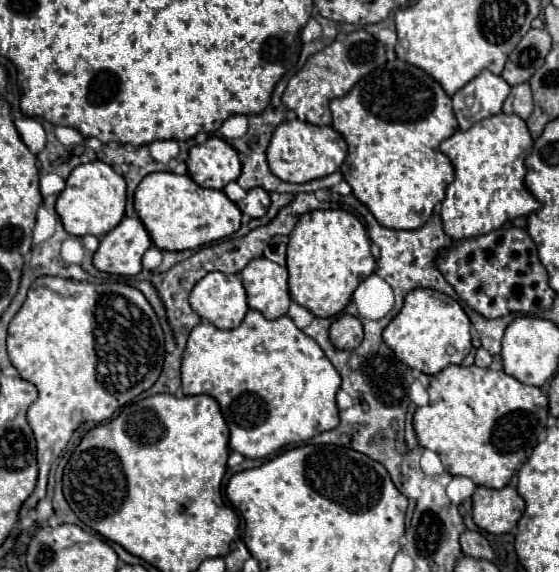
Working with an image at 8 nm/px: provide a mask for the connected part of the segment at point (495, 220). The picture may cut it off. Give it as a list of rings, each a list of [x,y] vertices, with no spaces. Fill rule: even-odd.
[[[502,112],[476,122],[466,132],[458,130],[454,136],[450,136],[448,140],[444,140],[440,144],[440,152],[444,152],[454,166],[454,182],[448,186],[446,198],[442,200],[442,210],[440,210],[442,228],[444,228],[446,236],[450,236],[456,242],[466,240],[466,238],[478,238],[482,234],[502,228],[502,224],[506,220],[514,220],[518,216],[528,216],[542,206],[530,194],[530,190],[526,190],[526,184],[524,184],[524,176],[526,176],[524,160],[532,152],[532,144],[534,144],[534,140],[528,132],[526,122],[522,118],[518,118],[516,114],[508,116]]]

